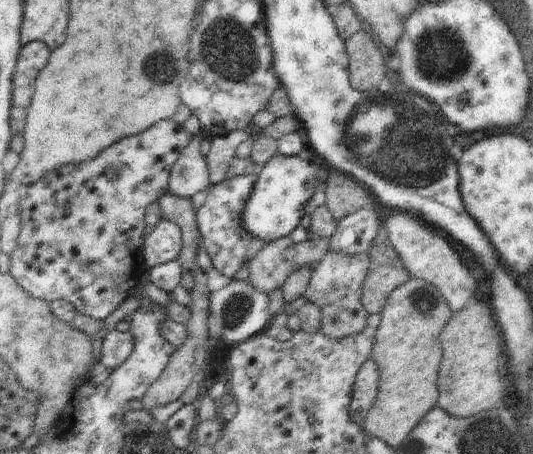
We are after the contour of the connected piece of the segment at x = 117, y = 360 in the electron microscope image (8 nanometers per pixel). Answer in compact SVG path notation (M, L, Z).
M113 331L107 333L101 347L99 365L94 367L93 375L98 376L106 369L115 370L120 367L132 354L134 349L134 336L130 331L121 333Z

